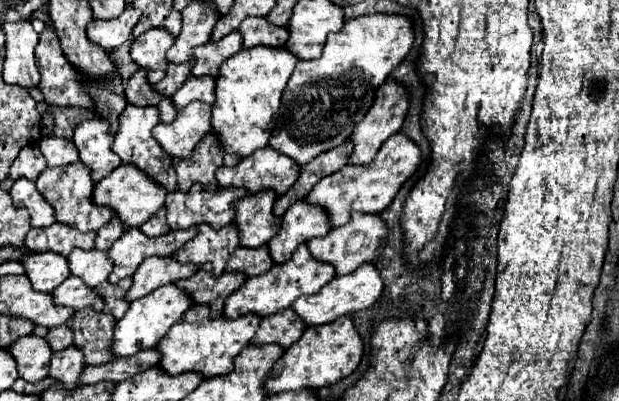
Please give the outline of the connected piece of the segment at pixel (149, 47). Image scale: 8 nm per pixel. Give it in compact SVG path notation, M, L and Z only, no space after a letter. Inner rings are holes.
M150 29L140 39L132 41L130 57L134 63L148 71L148 81L152 85L164 77L164 69L168 67L166 51L172 47L172 41L174 37L164 33L164 29Z

